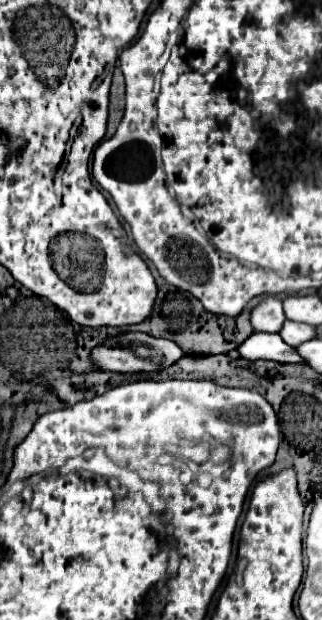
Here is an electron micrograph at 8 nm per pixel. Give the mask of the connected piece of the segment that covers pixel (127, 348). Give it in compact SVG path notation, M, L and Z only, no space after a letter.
M141 332L121 334L117 338L107 340L103 348L95 348L95 352L91 352L91 358L95 360L95 364L99 364L101 370L111 370L111 372L161 372L173 366L175 362L179 362L183 356L185 352L175 342L153 338Z

